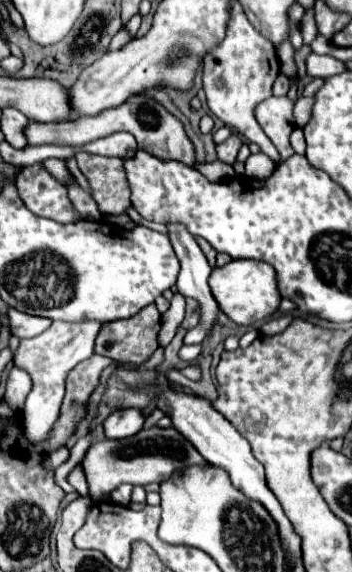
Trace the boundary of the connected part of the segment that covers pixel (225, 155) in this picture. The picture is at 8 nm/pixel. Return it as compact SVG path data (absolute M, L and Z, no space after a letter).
M231 135L227 141L223 141L221 145L217 145L217 157L219 157L219 161L223 161L223 163L231 163L231 165L233 165L239 147L241 147L241 139L239 139L239 135Z

